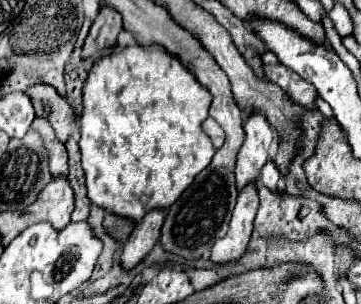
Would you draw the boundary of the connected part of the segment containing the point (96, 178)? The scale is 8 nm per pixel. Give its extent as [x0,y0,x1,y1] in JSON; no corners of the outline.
[79,43,215,223]

